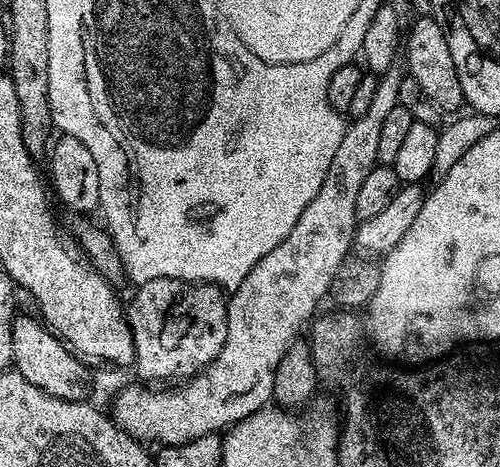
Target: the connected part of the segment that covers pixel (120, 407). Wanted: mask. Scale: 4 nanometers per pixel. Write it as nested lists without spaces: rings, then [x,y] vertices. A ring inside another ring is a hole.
[[[395,64],[378,78],[378,87],[372,95],[370,107],[366,109],[364,116],[353,119],[347,125],[344,140],[340,140],[340,148],[336,148],[336,156],[332,156],[328,164],[328,176],[324,176],[320,192],[312,196],[312,204],[308,204],[308,208],[300,212],[296,228],[292,228],[292,232],[288,232],[288,236],[284,236],[284,240],[276,244],[276,248],[272,248],[268,256],[261,258],[256,268],[252,268],[252,272],[248,272],[248,276],[244,276],[242,283],[229,295],[226,304],[226,339],[220,352],[209,362],[206,369],[199,370],[193,378],[181,384],[171,385],[174,386],[171,390],[149,390],[146,387],[149,385],[146,384],[126,384],[115,395],[112,401],[112,417],[124,433],[131,438],[137,438],[143,444],[158,442],[159,447],[179,446],[205,434],[225,431],[234,423],[243,422],[248,416],[263,409],[273,399],[276,368],[295,337],[294,332],[302,321],[305,323],[319,309],[318,301],[329,295],[336,272],[342,263],[347,261],[349,254],[346,253],[351,253],[354,231],[358,229],[360,221],[356,216],[356,195],[360,193],[360,184],[364,184],[368,172],[372,172],[372,168],[379,165],[376,147],[380,144],[380,131],[388,112],[400,105],[398,93],[403,77],[403,67]]]

